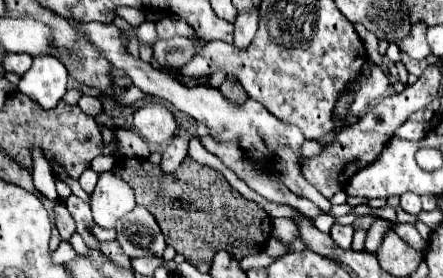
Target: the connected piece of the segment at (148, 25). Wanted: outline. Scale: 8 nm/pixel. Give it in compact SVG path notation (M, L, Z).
M144 22L138 26L138 32L136 32L136 40L138 44L148 44L148 46L154 46L158 42L158 32L156 32L156 24L154 22Z

